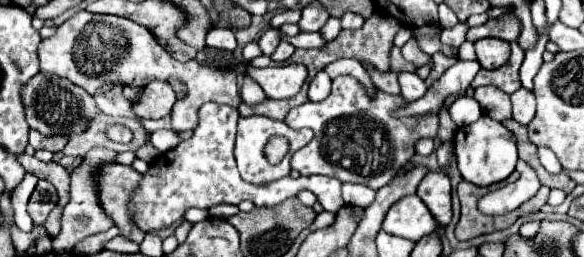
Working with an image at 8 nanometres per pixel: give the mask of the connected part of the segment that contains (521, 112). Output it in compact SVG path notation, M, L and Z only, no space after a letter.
M520 88L516 90L512 96L512 106L514 106L514 120L522 126L528 126L530 120L534 118L534 112L536 112L536 100L534 100L534 94Z

